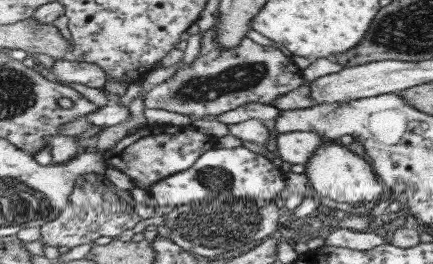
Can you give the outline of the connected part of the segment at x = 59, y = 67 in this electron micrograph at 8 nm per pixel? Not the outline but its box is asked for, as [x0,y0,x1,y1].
[51,59,107,89]

